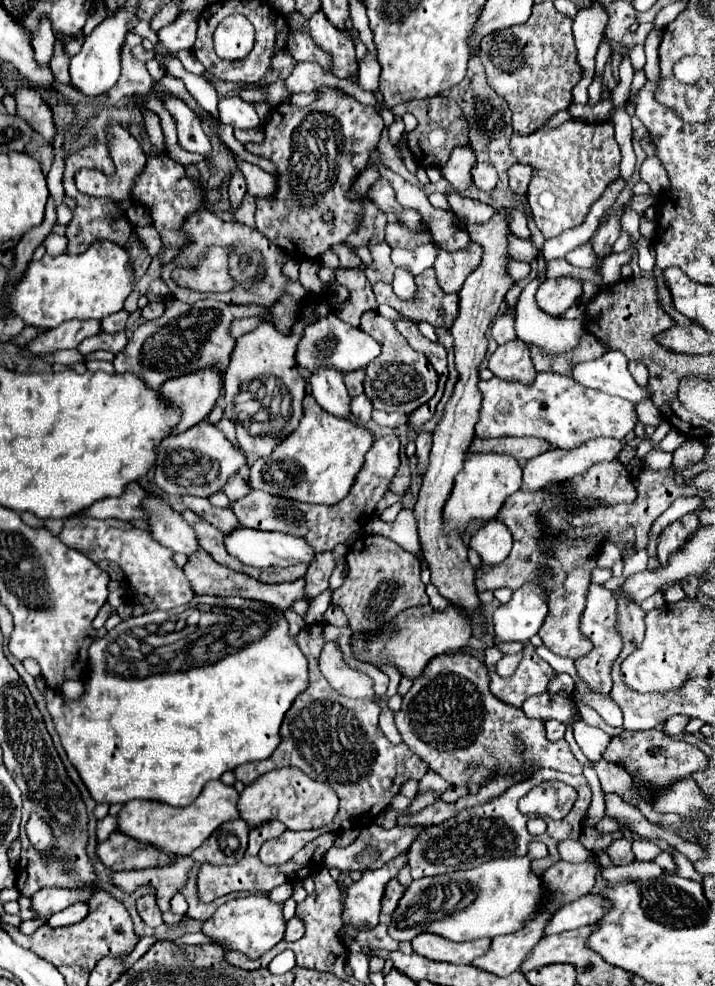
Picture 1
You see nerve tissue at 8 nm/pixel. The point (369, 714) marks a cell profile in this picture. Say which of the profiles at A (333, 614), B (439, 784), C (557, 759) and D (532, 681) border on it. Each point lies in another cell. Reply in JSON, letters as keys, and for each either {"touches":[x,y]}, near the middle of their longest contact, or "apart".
{"A":{"touches":[335,625]},"B":{"touches":[423,775]},"C":{"touches":[416,754]},"D":"apart"}

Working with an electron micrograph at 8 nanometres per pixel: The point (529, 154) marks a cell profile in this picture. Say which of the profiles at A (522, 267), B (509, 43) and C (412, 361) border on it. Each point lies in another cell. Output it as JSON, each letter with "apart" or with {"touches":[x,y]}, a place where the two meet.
{"A":"apart","B":{"touches":[526,133]},"C":"apart"}

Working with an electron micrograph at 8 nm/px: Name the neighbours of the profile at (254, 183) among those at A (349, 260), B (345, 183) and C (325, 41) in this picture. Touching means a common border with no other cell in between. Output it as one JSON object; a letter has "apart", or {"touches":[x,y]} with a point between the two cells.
{"A":"apart","B":{"touches":[273,193]},"C":"apart"}

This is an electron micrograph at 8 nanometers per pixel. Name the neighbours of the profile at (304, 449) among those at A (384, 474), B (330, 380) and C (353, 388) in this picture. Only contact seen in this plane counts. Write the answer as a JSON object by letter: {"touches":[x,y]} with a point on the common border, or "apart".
{"A":{"touches":[317,503]},"B":{"touches":[325,409]},"C":"apart"}

